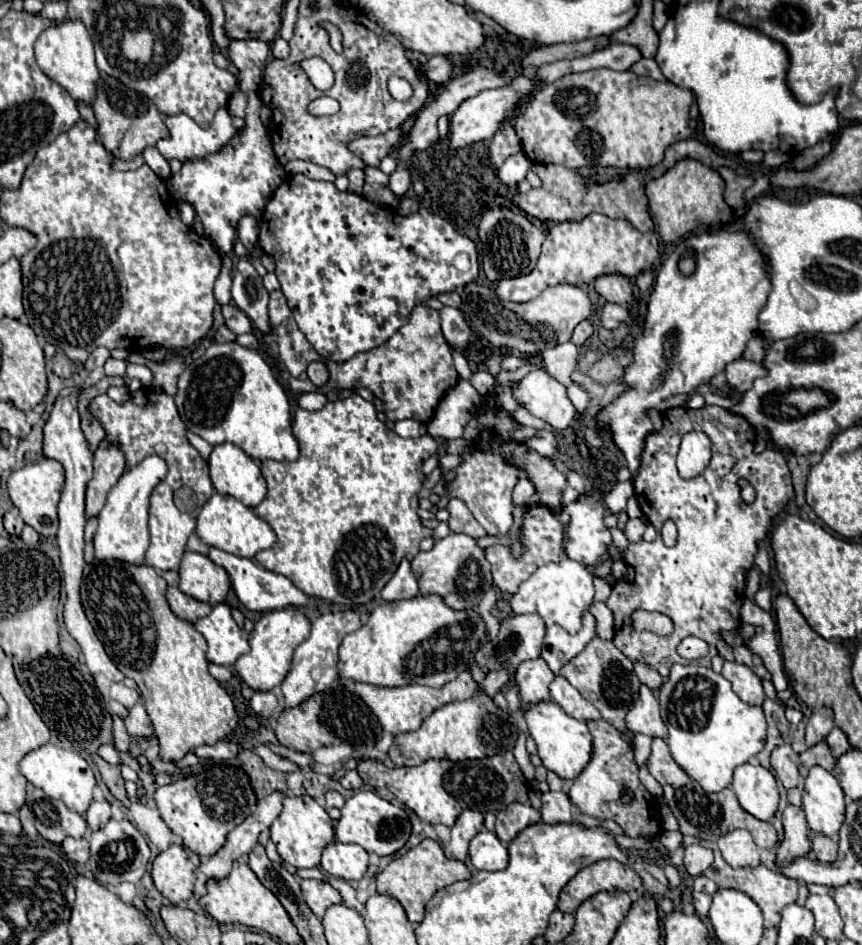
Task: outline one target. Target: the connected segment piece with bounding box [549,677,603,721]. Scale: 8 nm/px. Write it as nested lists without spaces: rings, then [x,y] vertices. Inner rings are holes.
[[[555,677],[553,683],[549,685],[549,691],[551,691],[551,699],[567,715],[571,715],[579,721],[599,721],[599,719],[603,719],[601,713],[587,699],[583,699],[581,693],[565,677]]]

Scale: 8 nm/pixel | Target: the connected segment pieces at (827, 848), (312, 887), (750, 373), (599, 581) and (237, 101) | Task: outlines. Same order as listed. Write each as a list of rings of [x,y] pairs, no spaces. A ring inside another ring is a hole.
[[[813,835],[811,839],[811,849],[817,855],[817,859],[821,863],[833,863],[837,859],[837,843],[831,837],[823,837],[823,835]]]
[[[303,879],[301,881],[301,889],[303,889],[303,897],[307,907],[321,919],[325,915],[325,911],[331,905],[343,903],[343,897],[339,895],[337,889],[333,889],[329,883],[325,881],[315,881],[315,879]]]
[[[737,359],[733,363],[729,363],[725,367],[725,375],[727,375],[727,383],[733,385],[733,389],[741,395],[747,389],[751,389],[753,381],[757,377],[763,377],[767,371],[763,369],[763,365],[753,363],[753,361],[745,361],[745,359]]]
[[[594,577],[593,583],[595,587],[594,602],[606,602],[611,593],[609,581],[605,577]]]
[[[235,91],[227,103],[227,111],[235,117],[245,117],[245,109],[247,109],[247,97],[243,93],[239,95],[239,91]]]

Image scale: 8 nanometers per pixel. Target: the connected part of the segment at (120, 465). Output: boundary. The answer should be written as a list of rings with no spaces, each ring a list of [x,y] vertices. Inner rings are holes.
[[[101,441],[99,449],[95,451],[93,459],[93,479],[87,485],[85,495],[85,515],[87,519],[93,519],[99,515],[99,511],[105,505],[107,493],[115,487],[119,477],[125,473],[125,461],[119,447]]]

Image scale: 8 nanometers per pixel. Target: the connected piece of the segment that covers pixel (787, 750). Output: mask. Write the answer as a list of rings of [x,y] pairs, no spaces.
[[[781,745],[781,747],[773,749],[771,767],[775,769],[777,779],[783,783],[783,787],[787,791],[803,785],[803,779],[797,769],[797,753],[791,749],[791,745]]]

